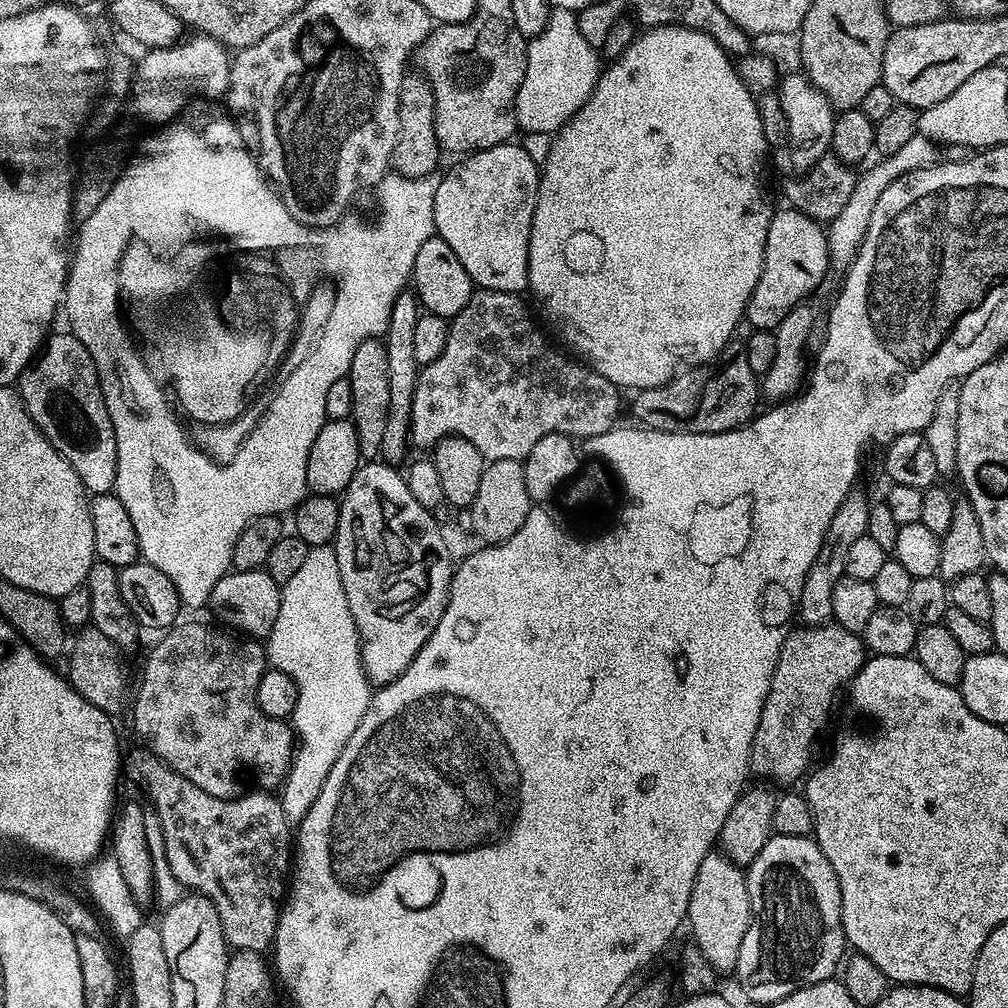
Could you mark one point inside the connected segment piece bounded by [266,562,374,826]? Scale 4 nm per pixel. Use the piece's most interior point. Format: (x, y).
(319, 644)

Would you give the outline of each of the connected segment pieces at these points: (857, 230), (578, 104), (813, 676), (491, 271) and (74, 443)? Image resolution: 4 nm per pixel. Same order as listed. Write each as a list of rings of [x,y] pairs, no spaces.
[[[917,134],[894,153],[877,160],[873,168],[865,167],[863,169],[865,172],[861,171],[857,175],[854,194],[850,194],[846,206],[842,206],[842,214],[838,214],[838,218],[831,220],[826,228],[829,260],[836,256],[836,264],[844,264],[847,268],[852,264],[856,251],[860,249],[860,244],[864,241],[865,234],[868,233],[870,218],[874,214],[874,206],[878,206],[878,198],[882,198],[882,190],[886,190],[886,186],[890,186],[898,177],[906,175],[907,172],[937,163],[938,144],[928,137]]]
[[[567,8],[553,11],[542,34],[527,41],[528,65],[518,97],[518,124],[528,132],[555,134],[590,98],[602,71],[597,49],[578,30],[577,13]]]
[[[835,622],[797,629],[797,632],[796,629],[789,631],[780,647],[758,730],[752,739],[751,771],[773,780],[768,781],[773,785],[795,785],[792,783],[813,767],[812,751],[816,748],[820,731],[828,724],[832,699],[851,684],[866,659],[863,639]]]
[[[516,142],[490,146],[457,160],[460,161],[456,169],[441,179],[438,194],[434,194],[436,232],[450,246],[450,250],[458,254],[458,262],[466,266],[473,285],[513,294],[523,293],[528,288],[530,230],[540,189],[538,160],[526,149],[519,148]]]
[[[53,331],[45,339],[38,355],[21,372],[18,391],[32,421],[40,427],[44,437],[68,459],[70,466],[74,466],[85,492],[108,494],[116,487],[116,431],[106,410],[100,379],[96,373],[94,358],[90,358],[90,350],[86,350],[86,346],[82,346],[82,342],[78,342],[71,331],[63,331]]]

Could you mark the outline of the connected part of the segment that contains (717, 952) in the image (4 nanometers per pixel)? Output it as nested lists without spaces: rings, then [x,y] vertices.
[[[719,850],[708,852],[706,858],[702,858],[702,866],[698,866],[694,890],[690,890],[686,924],[692,927],[692,936],[696,939],[693,940],[694,947],[716,973],[735,973],[738,950],[742,950],[742,938],[746,938],[751,921],[752,907],[745,869]]]

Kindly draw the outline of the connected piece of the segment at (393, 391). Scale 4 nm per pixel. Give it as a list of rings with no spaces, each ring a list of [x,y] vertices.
[[[405,290],[394,302],[390,310],[388,331],[383,337],[386,346],[386,363],[390,369],[390,414],[386,418],[386,431],[382,433],[382,456],[385,461],[397,462],[410,452],[410,422],[414,390],[420,377],[422,365],[414,358],[414,326],[422,315],[422,305],[415,291]]]

